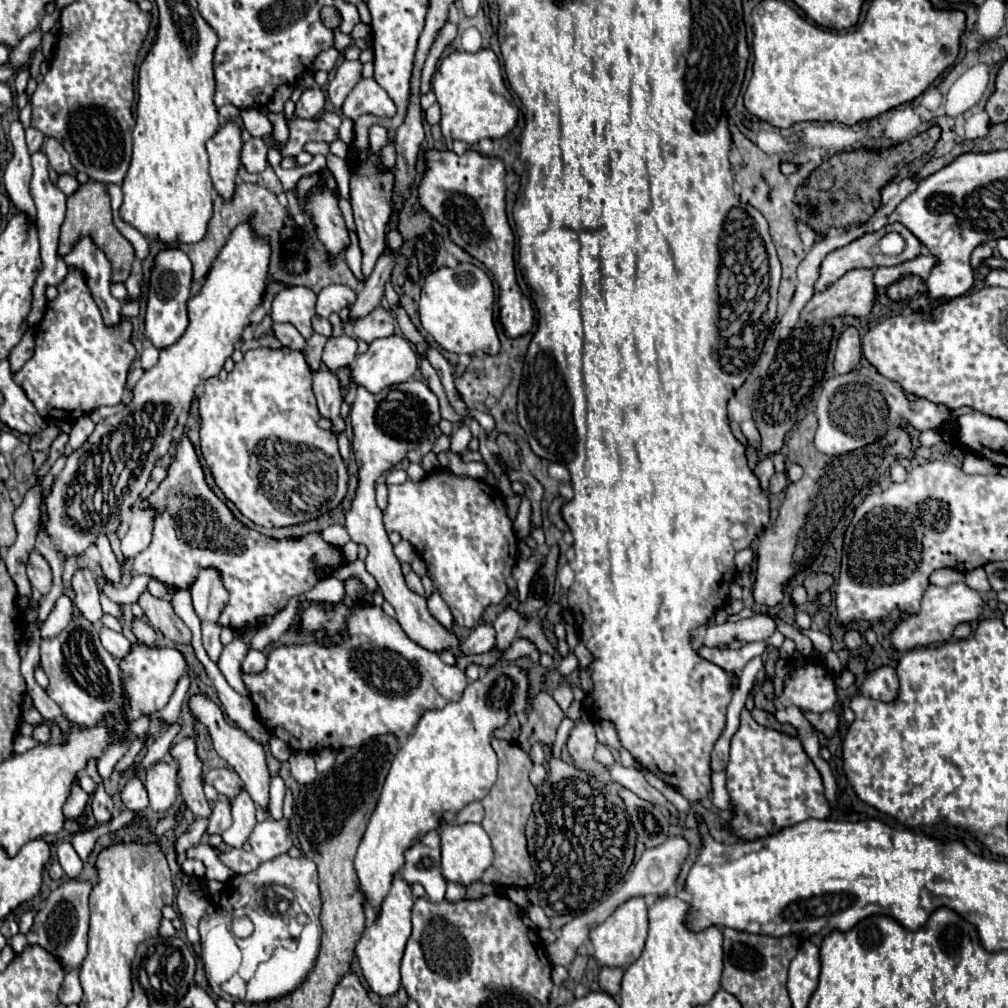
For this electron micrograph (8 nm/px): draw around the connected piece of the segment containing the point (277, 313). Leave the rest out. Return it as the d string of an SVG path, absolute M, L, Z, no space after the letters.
M306 287L282 289L272 303L272 321L294 325L304 339L312 337L312 317L314 317L316 295Z

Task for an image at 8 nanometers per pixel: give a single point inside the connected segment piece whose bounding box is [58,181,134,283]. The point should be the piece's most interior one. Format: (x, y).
(89, 213)

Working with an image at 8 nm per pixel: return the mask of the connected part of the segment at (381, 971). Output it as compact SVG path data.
M398 873L392 879L390 891L382 901L378 915L364 929L364 933L356 945L356 957L364 971L364 977L370 983L370 989L382 997L396 993L400 987L400 959L402 959L406 941L412 933L410 911L412 911L412 891L410 891L410 885Z

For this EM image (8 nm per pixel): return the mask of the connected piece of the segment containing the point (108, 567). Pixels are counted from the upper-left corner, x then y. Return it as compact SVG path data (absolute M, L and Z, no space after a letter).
M100 535L98 541L96 541L96 547L100 551L100 567L102 567L102 573L104 577L111 582L120 582L122 575L120 573L120 565L110 549L110 543L108 543L108 537Z

